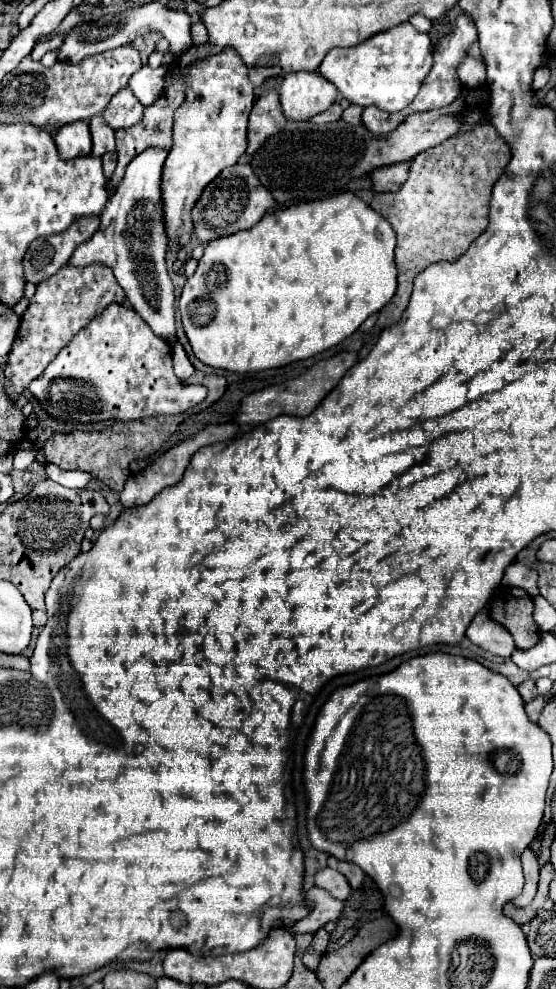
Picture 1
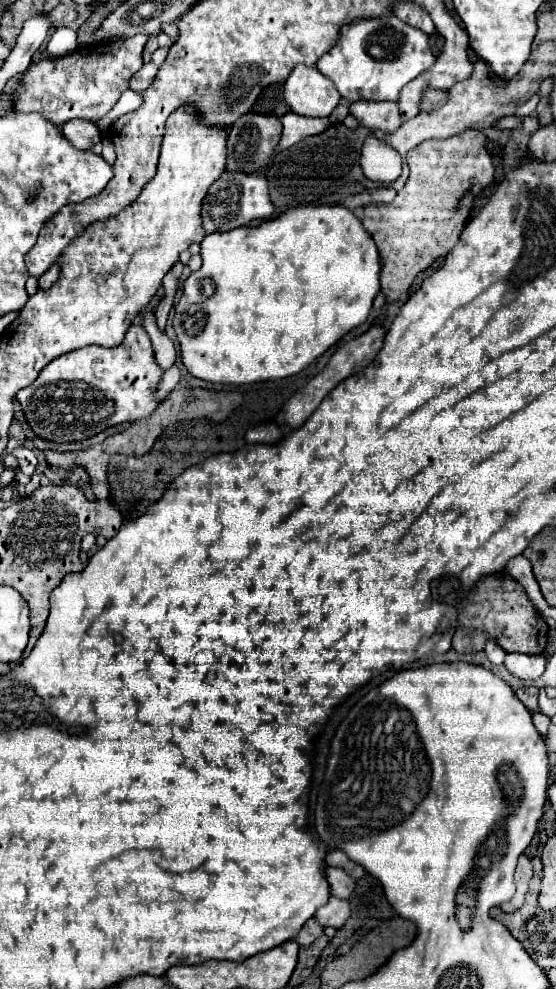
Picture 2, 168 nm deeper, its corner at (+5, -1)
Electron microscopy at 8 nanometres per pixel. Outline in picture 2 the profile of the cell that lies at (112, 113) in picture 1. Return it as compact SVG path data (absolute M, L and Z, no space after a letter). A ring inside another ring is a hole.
M144 64L144 66L136 72L136 76L132 76L130 90L146 90L146 88L152 84L152 80L156 78L156 72L158 72L158 68L156 68L154 64Z

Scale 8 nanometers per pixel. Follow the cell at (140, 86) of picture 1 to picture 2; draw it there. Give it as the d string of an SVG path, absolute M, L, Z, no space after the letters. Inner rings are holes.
M126 90L126 92L120 96L120 100L116 102L114 112L112 112L112 114L108 114L108 116L104 116L104 118L102 118L102 120L98 120L96 124L98 124L100 128L108 128L108 126L110 126L112 122L116 122L122 114L136 110L140 104L142 104L142 94L132 92L132 90Z

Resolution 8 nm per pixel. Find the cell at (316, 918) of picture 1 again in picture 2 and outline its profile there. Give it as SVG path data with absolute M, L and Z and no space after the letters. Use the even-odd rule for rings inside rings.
M330 896L330 900L324 906L320 906L314 914L314 918L320 920L320 924L334 926L334 928L340 928L348 916L350 916L348 900L340 900L334 896Z

